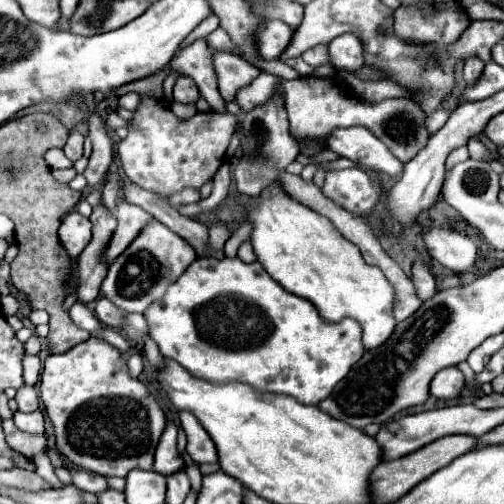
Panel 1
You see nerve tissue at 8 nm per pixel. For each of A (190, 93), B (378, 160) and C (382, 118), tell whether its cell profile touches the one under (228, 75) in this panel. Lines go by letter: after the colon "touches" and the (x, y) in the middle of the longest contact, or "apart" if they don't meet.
A: apart
B: apart
C: touches (245, 86)

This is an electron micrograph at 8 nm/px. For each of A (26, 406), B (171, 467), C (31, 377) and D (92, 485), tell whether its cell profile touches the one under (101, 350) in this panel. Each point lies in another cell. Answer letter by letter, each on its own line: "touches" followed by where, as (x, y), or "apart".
A: touches (39, 399)
B: touches (157, 444)
C: touches (40, 371)
D: touches (86, 470)

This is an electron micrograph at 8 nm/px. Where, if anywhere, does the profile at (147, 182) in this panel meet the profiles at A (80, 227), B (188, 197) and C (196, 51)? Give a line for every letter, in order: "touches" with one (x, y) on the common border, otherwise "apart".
A: apart
B: touches (183, 189)
C: touches (218, 112)

